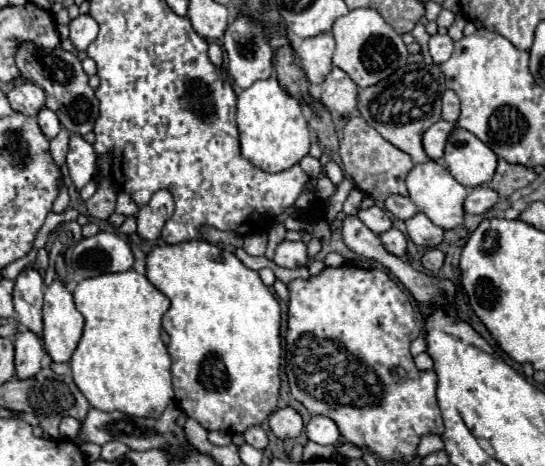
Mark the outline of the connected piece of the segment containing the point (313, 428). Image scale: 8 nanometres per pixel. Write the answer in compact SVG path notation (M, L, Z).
M314 415L306 425L306 435L310 441L320 445L334 445L340 441L340 431L336 423L324 415Z

